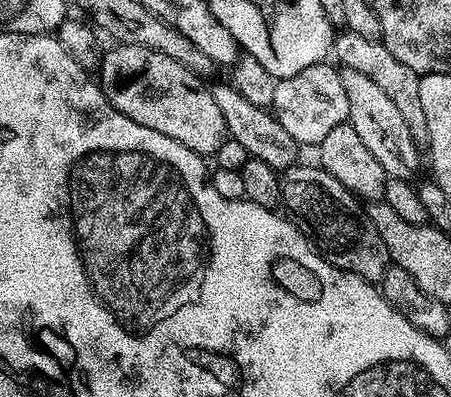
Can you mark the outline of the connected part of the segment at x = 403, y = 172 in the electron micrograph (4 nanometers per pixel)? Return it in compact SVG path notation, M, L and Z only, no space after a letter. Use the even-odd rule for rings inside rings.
M341 66L339 68L342 86L346 89L346 101L350 101L348 122L351 123L354 133L378 157L378 165L393 179L413 178L412 174L420 167L421 148L410 137L410 129L406 125L402 113L398 113L397 106L386 97L385 90L357 69Z

